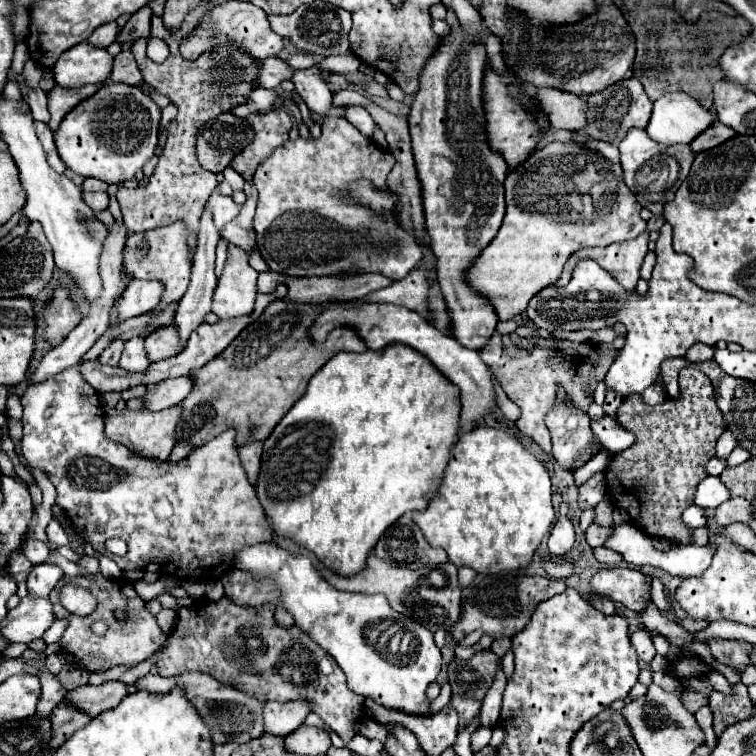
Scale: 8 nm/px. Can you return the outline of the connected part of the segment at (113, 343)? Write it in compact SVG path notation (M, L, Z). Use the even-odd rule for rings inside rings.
M113 337L109 341L109 345L105 347L105 351L99 355L99 359L107 365L117 365L119 357L121 357L121 351L123 351L123 345L125 345L125 341L121 337Z

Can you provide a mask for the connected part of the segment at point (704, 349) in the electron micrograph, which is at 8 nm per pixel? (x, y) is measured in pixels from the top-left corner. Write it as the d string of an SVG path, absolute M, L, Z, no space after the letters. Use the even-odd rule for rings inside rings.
M695 343L685 355L687 363L699 363L699 361L709 361L709 359L713 359L713 347L703 345L703 343Z

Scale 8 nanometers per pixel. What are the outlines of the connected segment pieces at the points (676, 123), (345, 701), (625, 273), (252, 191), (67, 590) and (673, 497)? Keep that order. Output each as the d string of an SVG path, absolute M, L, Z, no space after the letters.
M665 93L661 95L655 105L653 105L653 113L651 119L645 127L647 135L661 143L661 145L677 145L677 143L691 143L691 137L703 133L703 129L707 129L707 125L711 125L711 121L715 119L713 113L705 111L693 97L689 97L687 93Z
M159 593L155 599L161 603L163 609L175 609L179 613L177 625L167 639L167 647L163 649L163 653L159 653L155 661L155 665L159 667L159 675L173 677L175 673L201 669L201 671L211 673L223 685L231 685L263 703L265 701L279 701L279 703L305 701L309 703L311 711L317 713L345 743L349 743L357 735L353 727L363 715L365 697L353 693L347 687L345 673L339 669L339 665L335 665L335 659L331 659L323 649L319 649L319 645L315 645L303 631L299 631L297 627L281 629L273 619L271 603L265 603L261 607L243 609L239 605L233 605L227 597L223 597L217 603L209 601L203 605L195 603L191 607L177 607L177 599L169 593Z
M649 231L641 233L635 239L629 239L629 241L623 241L623 243L613 243L613 245L607 245L603 249L597 249L597 247L595 249L591 249L591 247L579 249L577 253L573 253L567 259L561 277L553 285L555 287L565 287L571 279L571 271L573 271L575 263L581 257L589 255L601 267L605 267L605 271L613 279L617 279L625 291L631 293L631 291L635 291L635 285L639 281L639 269L641 269L643 257L647 255L647 243L649 243Z
M245 181L245 195L247 195L247 201L245 201L245 207L243 207L243 213L231 221L231 225L223 227L223 237L233 243L233 245L239 245L247 255L251 253L257 253L257 235L255 235L255 229L253 229L253 217L255 217L255 205L257 205L257 189L253 185L253 181Z
M73 585L61 589L61 603L75 615L89 615L95 609L95 605L89 605L89 591Z
M685 367L679 373L679 399L667 399L661 405L643 405L639 395L627 397L619 407L619 423L631 431L637 441L611 457L605 471L607 489L613 495L613 503L625 507L631 521L653 537L665 537L679 545L687 545L691 529L685 529L679 521L683 509L693 505L695 487L705 473L705 463L715 453L715 443L725 431L723 415L715 403L711 379L695 367Z

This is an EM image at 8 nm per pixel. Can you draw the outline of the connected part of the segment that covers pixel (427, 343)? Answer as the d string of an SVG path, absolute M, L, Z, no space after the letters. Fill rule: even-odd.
M365 303L361 307L337 307L329 305L319 315L319 321L315 321L315 341L323 341L327 333L335 325L355 325L357 333L367 341L367 347L373 351L379 351L387 347L389 343L401 343L407 347L413 347L421 355L425 355L439 373L447 381L451 381L455 387L459 387L459 399L461 399L461 421L459 421L459 435L469 433L481 419L485 419L493 407L497 405L497 393L493 383L491 369L481 361L479 353L473 349L467 349L459 345L453 337L441 333L433 325L429 325L423 317L419 317L415 311L407 307L397 307L391 303Z

